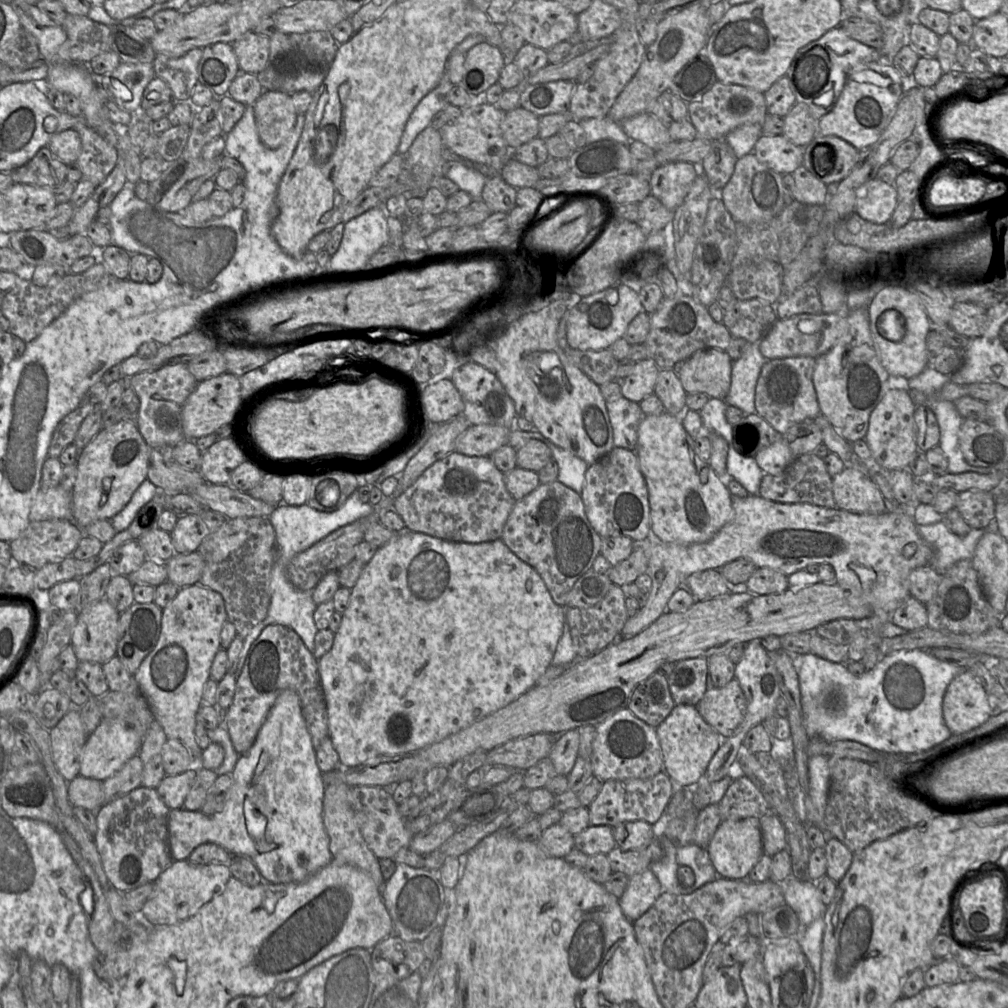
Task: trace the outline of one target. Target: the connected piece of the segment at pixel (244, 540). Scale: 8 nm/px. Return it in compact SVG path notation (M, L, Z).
M242 517L229 519L216 531L211 531L198 548L205 560L198 583L221 594L228 620L235 625L237 635L243 639L267 616L271 600L270 578L275 562L275 545L276 534L268 517Z

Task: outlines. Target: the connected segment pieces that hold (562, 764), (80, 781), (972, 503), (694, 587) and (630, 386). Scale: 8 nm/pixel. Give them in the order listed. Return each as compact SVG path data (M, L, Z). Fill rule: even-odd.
M578 729L568 730L556 737L548 758L558 775L567 776L573 769L578 756L579 741Z
M80 774L68 782L68 800L72 806L97 811L104 804L102 781Z
M965 491L959 493L956 510L972 529L993 528L995 522L995 493Z
M718 569L695 572L685 579L684 586L689 589L696 601L725 596L734 589Z
M652 359L636 362L630 374L621 382L622 396L630 401L640 403L647 396L654 394L659 370Z

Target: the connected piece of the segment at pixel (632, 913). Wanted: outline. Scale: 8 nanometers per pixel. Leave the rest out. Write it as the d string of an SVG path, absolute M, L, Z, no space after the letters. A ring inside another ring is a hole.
M648 868L631 876L619 905L623 915L631 922L642 916L662 893L657 878Z

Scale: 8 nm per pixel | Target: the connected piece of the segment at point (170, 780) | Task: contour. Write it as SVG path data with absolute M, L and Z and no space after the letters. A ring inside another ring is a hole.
M194 765L181 774L165 775L161 780L156 790L170 810L183 807L186 796L196 779L198 768L197 765Z

